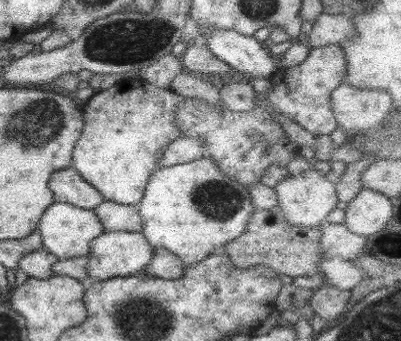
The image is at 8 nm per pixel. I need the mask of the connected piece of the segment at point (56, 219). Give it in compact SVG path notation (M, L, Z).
M54 202L42 214L38 232L41 235L43 247L58 261L64 261L76 257L86 257L90 252L90 243L103 234L104 230L93 210L85 210L64 202Z

